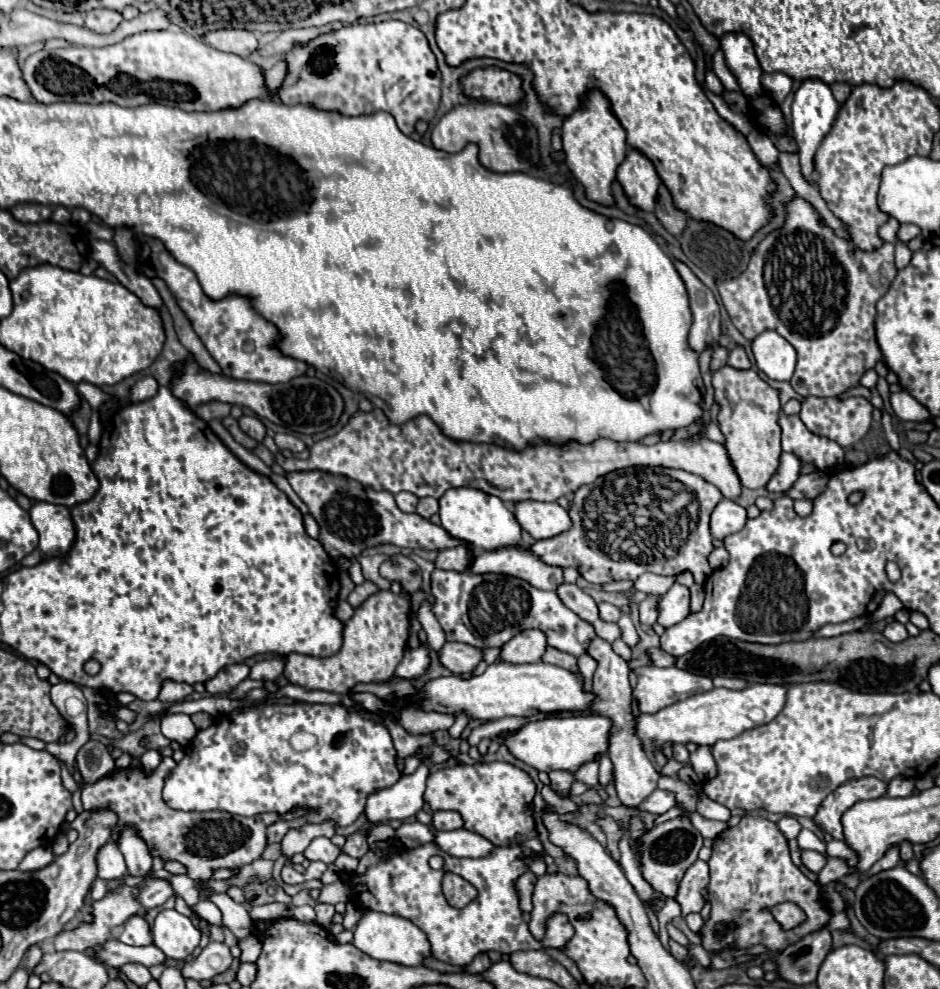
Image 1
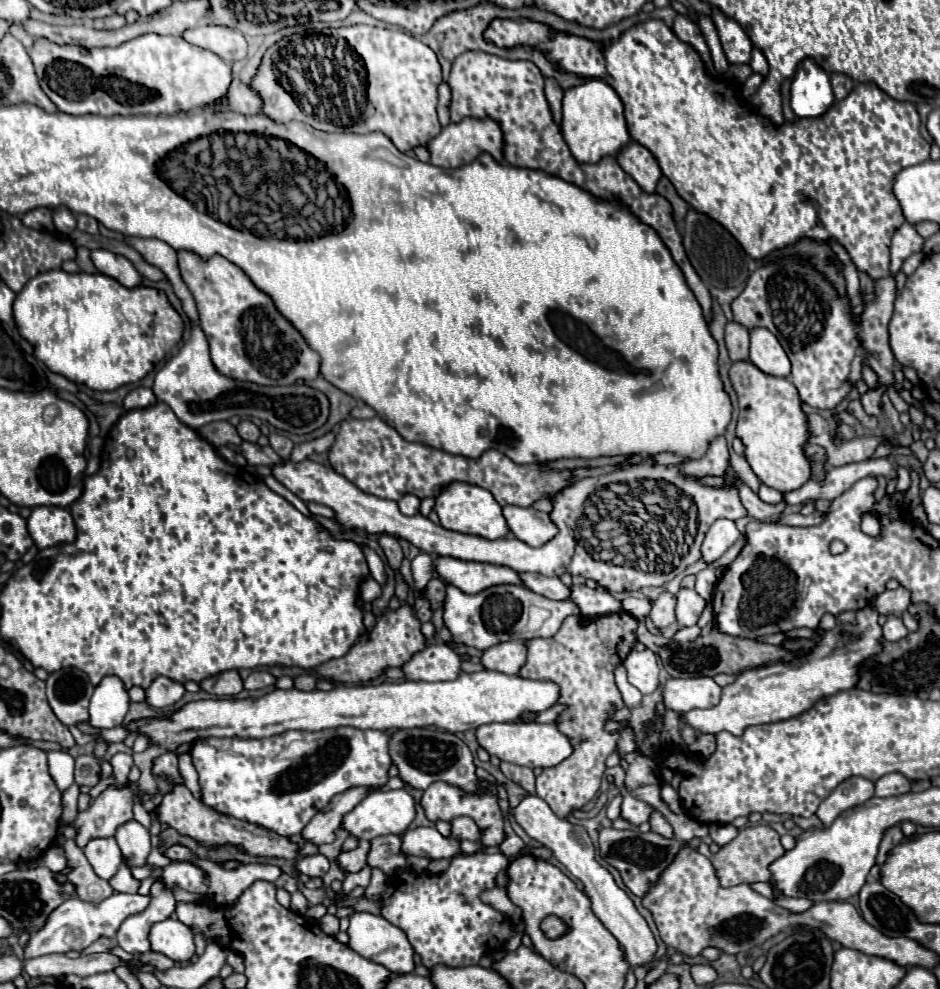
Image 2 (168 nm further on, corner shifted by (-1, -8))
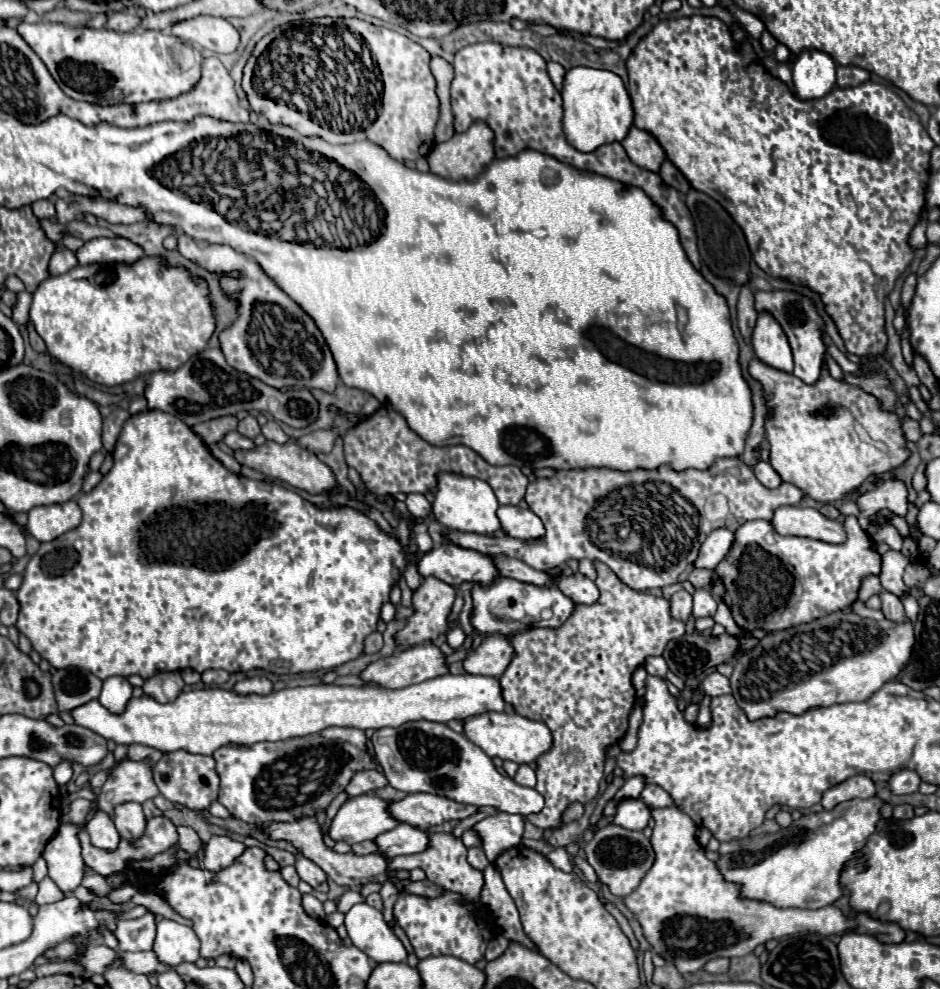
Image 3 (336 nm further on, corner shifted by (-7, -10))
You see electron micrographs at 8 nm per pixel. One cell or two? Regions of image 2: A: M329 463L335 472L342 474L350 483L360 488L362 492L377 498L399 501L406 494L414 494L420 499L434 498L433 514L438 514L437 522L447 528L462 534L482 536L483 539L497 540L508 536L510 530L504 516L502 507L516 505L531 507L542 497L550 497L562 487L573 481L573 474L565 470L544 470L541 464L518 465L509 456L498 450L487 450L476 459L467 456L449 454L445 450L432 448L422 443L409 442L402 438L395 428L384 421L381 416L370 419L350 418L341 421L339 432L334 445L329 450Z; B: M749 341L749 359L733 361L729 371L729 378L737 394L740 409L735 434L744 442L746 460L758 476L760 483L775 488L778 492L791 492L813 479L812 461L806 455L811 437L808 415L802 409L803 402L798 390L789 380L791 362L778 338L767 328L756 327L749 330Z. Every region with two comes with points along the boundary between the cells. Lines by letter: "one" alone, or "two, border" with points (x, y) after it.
A: two, border (435, 499), (451, 482), (466, 481), (485, 487), (501, 507)
B: two, border (749, 358), (766, 373), (788, 377)

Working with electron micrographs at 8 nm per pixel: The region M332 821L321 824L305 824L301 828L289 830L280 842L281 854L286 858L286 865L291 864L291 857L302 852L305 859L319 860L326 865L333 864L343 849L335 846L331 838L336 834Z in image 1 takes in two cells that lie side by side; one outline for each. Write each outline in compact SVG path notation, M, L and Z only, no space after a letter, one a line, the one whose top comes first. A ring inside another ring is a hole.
M326 821L321 824L305 824L301 828L289 830L280 842L281 854L286 858L286 865L291 864L291 857L294 854L307 849L311 840L318 836L325 836L331 839L336 834L335 828L335 823Z
M318 836L311 840L307 849L302 853L305 855L305 859L308 858L310 861L319 860L329 865L337 860L338 856L343 853L343 849L335 846L330 838Z

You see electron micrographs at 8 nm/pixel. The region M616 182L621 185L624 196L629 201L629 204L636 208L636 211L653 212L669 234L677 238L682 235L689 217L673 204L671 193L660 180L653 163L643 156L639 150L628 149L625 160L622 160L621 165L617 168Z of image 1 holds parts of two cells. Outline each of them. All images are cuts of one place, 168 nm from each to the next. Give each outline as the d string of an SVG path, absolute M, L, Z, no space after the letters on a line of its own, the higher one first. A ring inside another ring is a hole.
M629 148L625 160L617 168L616 182L636 211L653 212L662 181L653 163L637 149Z
M663 183L659 185L654 215L661 222L663 228L677 238L682 235L689 219L684 212L681 212L673 204L671 193Z

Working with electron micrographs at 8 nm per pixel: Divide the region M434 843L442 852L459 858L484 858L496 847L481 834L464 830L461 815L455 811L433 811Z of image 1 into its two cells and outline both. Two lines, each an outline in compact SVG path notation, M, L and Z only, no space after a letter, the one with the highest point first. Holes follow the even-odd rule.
M433 811L432 828L434 831L451 831L464 827L461 815L455 811Z
M461 827L451 831L434 831L434 843L442 852L459 858L484 858L496 847L481 834Z

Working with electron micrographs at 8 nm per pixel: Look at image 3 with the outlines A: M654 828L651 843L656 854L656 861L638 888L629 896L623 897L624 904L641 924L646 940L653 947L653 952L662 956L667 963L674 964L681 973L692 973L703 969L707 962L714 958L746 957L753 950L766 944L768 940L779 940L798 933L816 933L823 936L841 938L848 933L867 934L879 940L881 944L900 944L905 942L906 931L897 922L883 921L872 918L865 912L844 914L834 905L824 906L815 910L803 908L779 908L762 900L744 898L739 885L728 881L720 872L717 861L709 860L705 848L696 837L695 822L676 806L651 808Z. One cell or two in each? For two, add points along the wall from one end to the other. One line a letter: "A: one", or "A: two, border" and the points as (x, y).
A: one

